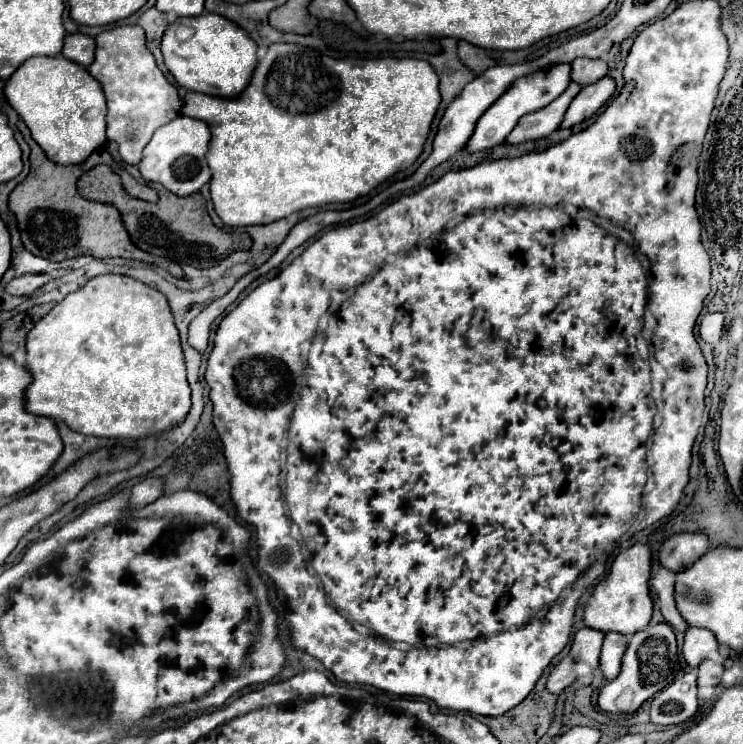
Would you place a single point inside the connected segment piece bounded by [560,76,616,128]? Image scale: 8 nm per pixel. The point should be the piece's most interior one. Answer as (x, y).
(590, 99)

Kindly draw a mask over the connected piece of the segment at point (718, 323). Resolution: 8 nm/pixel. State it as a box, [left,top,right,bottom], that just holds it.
[700,312,724,344]

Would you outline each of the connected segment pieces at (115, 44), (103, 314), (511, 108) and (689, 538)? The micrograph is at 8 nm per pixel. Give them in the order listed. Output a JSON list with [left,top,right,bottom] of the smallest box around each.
[[88,26,182,164],[26,274,190,438],[464,64,570,152],[658,532,710,572]]

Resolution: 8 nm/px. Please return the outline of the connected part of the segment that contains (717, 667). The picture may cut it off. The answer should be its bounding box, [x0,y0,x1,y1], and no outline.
[698,660,724,686]

